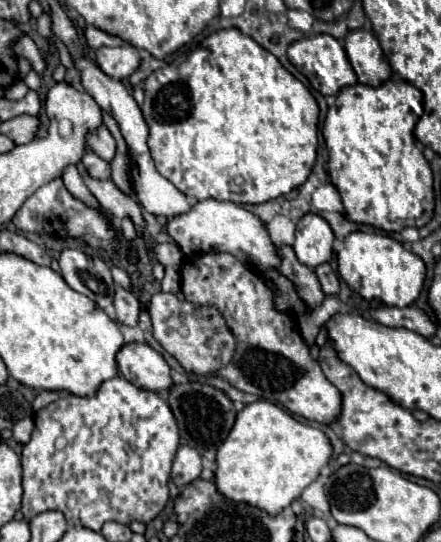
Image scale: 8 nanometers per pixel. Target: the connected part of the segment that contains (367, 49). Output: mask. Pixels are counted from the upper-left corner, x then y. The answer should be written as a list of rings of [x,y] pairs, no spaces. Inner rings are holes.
[[[364,29],[350,31],[344,41],[344,49],[360,83],[378,87],[390,79],[390,65],[374,33]]]

